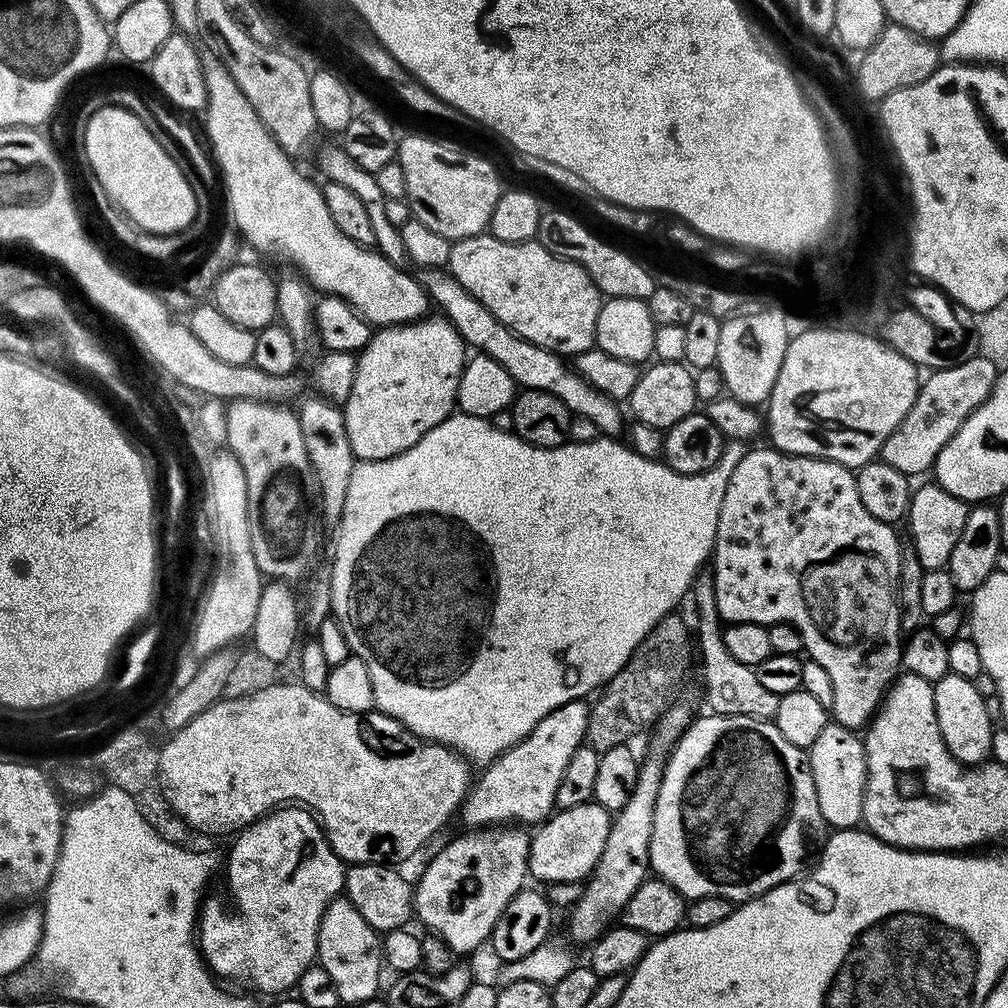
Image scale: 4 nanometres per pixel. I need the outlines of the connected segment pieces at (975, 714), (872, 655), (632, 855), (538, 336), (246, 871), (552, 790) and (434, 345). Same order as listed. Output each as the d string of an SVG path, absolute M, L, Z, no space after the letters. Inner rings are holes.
M951 674L932 686L934 710L938 714L938 730L942 730L942 738L950 754L965 766L985 763L992 751L994 723L992 724L992 716L988 713L988 704L976 687L973 681Z
M774 447L756 448L745 451L742 462L734 466L726 494L722 494L722 510L718 514L716 547L710 557L712 586L716 589L716 612L721 621L728 624L791 624L800 632L803 651L818 666L830 674L834 686L834 702L830 716L835 723L853 730L867 729L871 719L876 715L890 685L897 679L902 668L902 629L900 626L900 545L901 537L896 537L897 529L882 522L862 506L858 498L858 486L853 469L844 468L832 460L819 460L817 456L792 456L789 452L779 452Z
M673 703L661 713L651 729L652 748L656 752L650 753L645 760L643 757L639 761L640 769L638 770L638 782L634 782L634 794L630 794L630 798L626 798L626 806L622 806L619 812L615 813L602 858L596 866L594 875L587 881L582 898L571 909L572 925L569 926L568 932L574 939L588 940L587 942L599 940L609 925L615 921L612 919L615 916L617 919L623 913L626 902L630 902L634 890L638 890L638 886L642 886L645 880L649 879L648 847L658 790L662 790L665 753L676 747L681 734L687 730L693 719L694 712L691 712L686 705Z
M483 232L468 239L455 241L446 266L463 288L471 296L478 298L478 302L482 302L482 306L486 306L486 310L490 310L494 318L498 318L498 322L502 322L523 340L534 342L564 358L575 358L595 345L602 293L596 289L590 274L586 274L582 266L556 256L535 239L515 244L500 241L491 233Z
M281 806L269 812L267 816L261 816L249 828L239 833L232 842L232 849L228 852L228 888L232 891L232 900L236 903L236 909L224 908L224 904L220 900L205 899L203 901L198 913L198 947L203 955L204 963L217 977L225 976L228 980L249 980L258 991L265 992L268 996L277 995L276 997L279 997L281 994L291 993L288 991L291 988L293 991L299 985L304 971L317 963L316 947L318 946L319 923L322 922L322 916L332 900L344 892L346 865L338 858L338 854L334 854L330 842L324 837L320 821L303 806Z
M571 700L558 710L546 714L526 738L508 748L483 769L480 781L471 785L464 798L462 816L469 829L483 830L489 826L508 826L515 822L520 826L539 825L553 815L556 808L558 782L570 754L585 743L589 716L589 705L584 700Z
M432 314L423 320L414 320L410 324L393 324L381 327L373 331L365 348L360 349L356 356L356 373L354 374L353 386L350 389L349 398L342 404L344 421L346 422L346 438L350 438L350 450L355 454L357 461L361 460L385 460L391 456L402 454L410 450L423 436L434 426L438 426L446 417L453 415L456 408L456 395L458 394L458 382L462 378L462 370L466 363L466 345L464 339L457 334L456 328L451 321L440 314Z

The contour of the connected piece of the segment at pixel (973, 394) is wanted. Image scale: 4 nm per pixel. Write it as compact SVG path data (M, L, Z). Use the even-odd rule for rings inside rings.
M979 354L962 361L948 369L938 369L931 373L929 380L920 385L920 393L911 410L902 418L902 422L886 438L879 459L885 464L894 466L894 470L902 470L909 478L916 478L919 472L924 472L935 465L938 454L950 438L966 422L966 418L983 402L990 390L996 385L998 369L989 358Z

